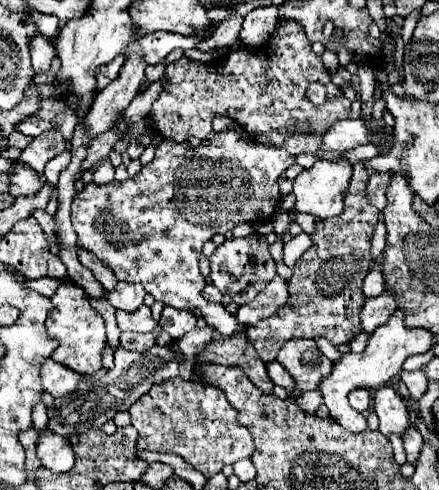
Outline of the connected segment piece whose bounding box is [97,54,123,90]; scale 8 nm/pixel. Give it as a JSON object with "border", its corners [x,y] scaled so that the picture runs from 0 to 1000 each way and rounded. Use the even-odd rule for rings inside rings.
{"border":[[[262,114],[262,122],[253,122],[248,131],[230,135],[221,143],[221,184],[235,184],[248,167],[257,167],[267,155],[271,155],[271,143],[280,135],[280,114]]]}

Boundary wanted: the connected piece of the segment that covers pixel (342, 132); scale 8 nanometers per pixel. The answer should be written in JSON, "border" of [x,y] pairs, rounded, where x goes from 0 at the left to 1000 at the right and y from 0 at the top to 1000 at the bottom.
{"border":[[[772,245],[763,249],[749,265],[745,278],[736,278],[736,306],[749,310],[781,310],[781,306],[800,306],[809,298],[822,294],[841,294],[841,261],[827,245]]]}

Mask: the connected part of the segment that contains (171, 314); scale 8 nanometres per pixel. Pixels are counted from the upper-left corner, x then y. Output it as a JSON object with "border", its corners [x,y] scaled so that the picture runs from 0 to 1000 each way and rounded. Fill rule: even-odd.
{"border":[[[376,624],[362,649],[362,665],[394,686],[394,694],[408,694],[426,678],[435,678],[449,665],[449,649],[431,633],[403,633],[390,624]]]}

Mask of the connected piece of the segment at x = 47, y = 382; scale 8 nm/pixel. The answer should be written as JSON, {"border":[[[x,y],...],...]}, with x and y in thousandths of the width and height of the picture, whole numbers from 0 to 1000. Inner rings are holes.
{"border":[[[103,735],[98,751],[93,751],[93,784],[98,796],[130,808],[153,808],[162,800],[171,800],[171,792],[180,792],[180,780],[194,767],[185,767],[180,759],[166,759],[162,751],[148,751],[144,743],[125,739],[125,735]]]}

